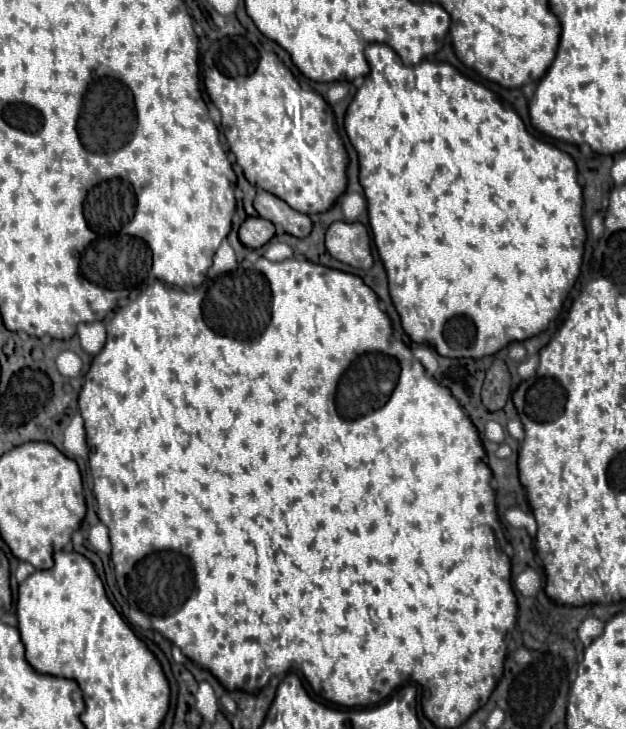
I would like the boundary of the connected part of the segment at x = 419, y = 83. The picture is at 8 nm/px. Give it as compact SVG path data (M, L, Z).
M382 43L368 45L366 59L370 65L370 73L362 83L362 87L356 91L346 111L344 129L352 147L358 153L360 161L358 177L368 203L370 231L380 261L388 275L388 291L400 315L402 329L414 343L430 345L436 349L438 355L450 359L460 357L480 359L486 355L494 355L512 341L526 341L542 333L562 309L562 303L568 291L572 289L582 265L586 229L582 221L582 187L576 181L576 165L572 157L556 149L552 143L544 143L538 137L530 135L524 121L516 115L514 109L504 107L490 89L486 89L482 83L476 83L460 75L446 62L423 60L414 67L408 67L390 47Z

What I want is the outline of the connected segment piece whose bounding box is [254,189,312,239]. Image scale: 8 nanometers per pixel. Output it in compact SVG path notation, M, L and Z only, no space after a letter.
M258 189L256 199L254 199L254 209L258 211L260 217L272 221L274 225L278 225L280 229L284 229L286 233L294 235L294 237L306 237L312 231L312 221L308 215L302 215L294 209L288 207L288 203L284 203L282 199L274 197L268 191Z

